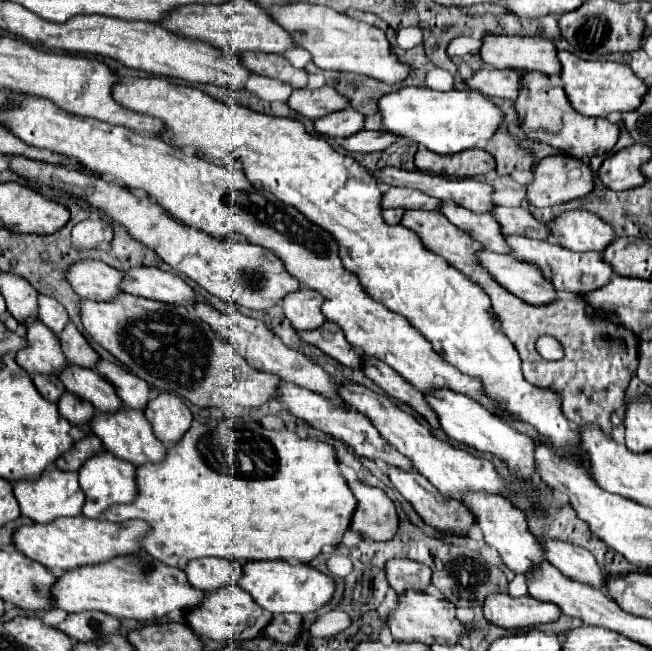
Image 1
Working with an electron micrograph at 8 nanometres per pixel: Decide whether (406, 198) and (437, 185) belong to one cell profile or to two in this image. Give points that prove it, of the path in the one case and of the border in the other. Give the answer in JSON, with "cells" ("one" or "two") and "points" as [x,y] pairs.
{"cells":"two","points":[[391,186],[395,188],[417,189],[426,193],[426,195],[430,195],[430,197],[440,200]]}

